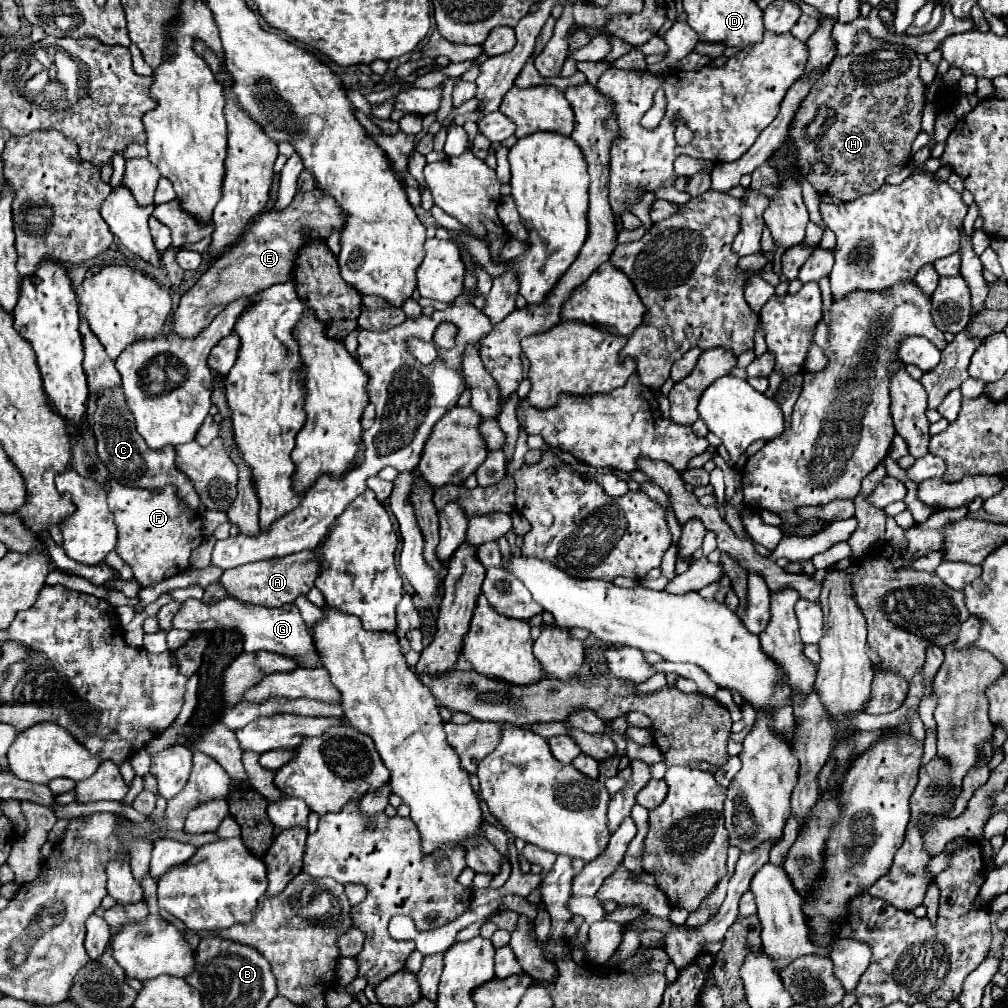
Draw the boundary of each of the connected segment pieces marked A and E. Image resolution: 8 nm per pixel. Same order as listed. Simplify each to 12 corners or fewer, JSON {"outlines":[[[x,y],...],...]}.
{"outlines":[[[312,551],[226,569],[242,603],[280,607],[314,587]],[[318,189],[266,211],[180,297],[194,339],[228,303],[292,277],[304,239],[344,215]]]}

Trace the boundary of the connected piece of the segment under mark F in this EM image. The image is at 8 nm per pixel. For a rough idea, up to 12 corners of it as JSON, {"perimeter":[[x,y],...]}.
{"perimeter":[[114,481],[116,553],[142,587],[204,541],[174,487]]}

